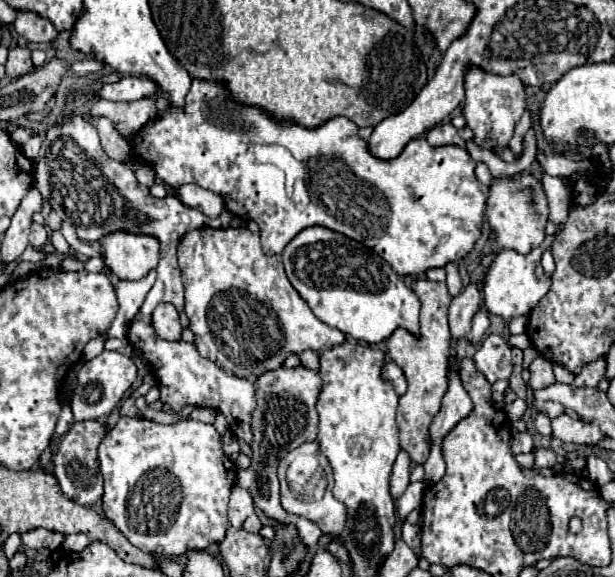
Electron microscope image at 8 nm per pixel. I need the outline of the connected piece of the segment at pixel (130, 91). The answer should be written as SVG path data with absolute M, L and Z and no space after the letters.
M123 76L115 84L103 84L103 88L97 92L101 98L109 100L137 100L143 96L153 94L159 88L159 84L147 76Z

